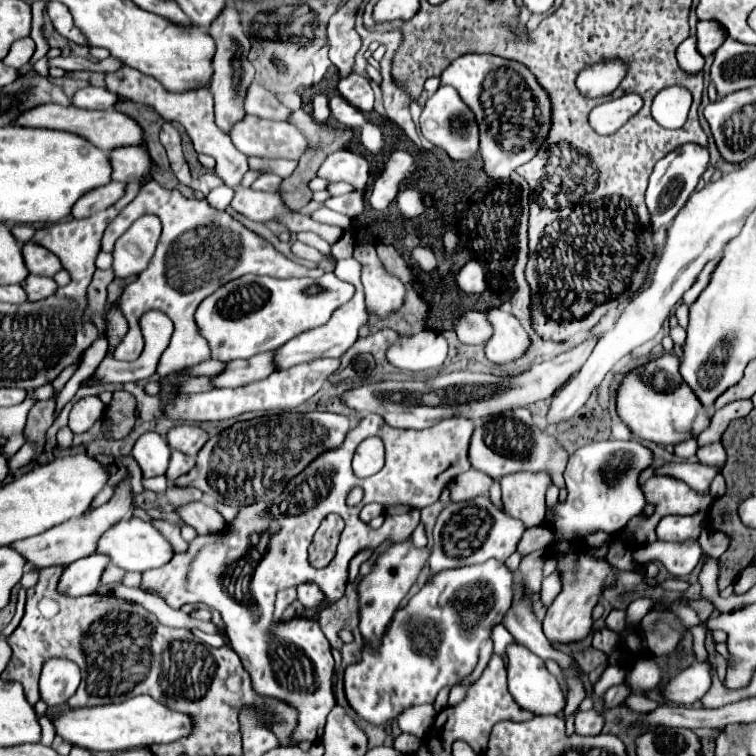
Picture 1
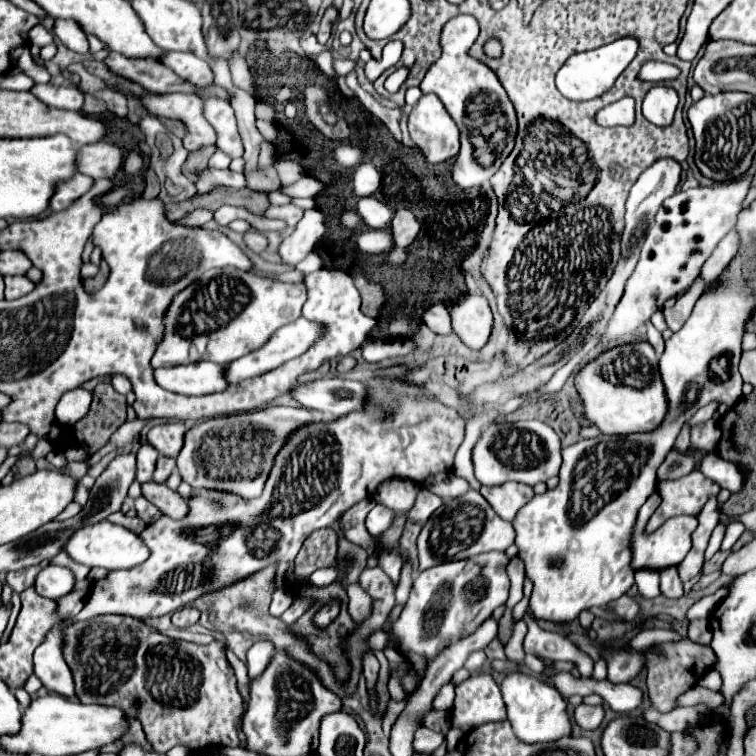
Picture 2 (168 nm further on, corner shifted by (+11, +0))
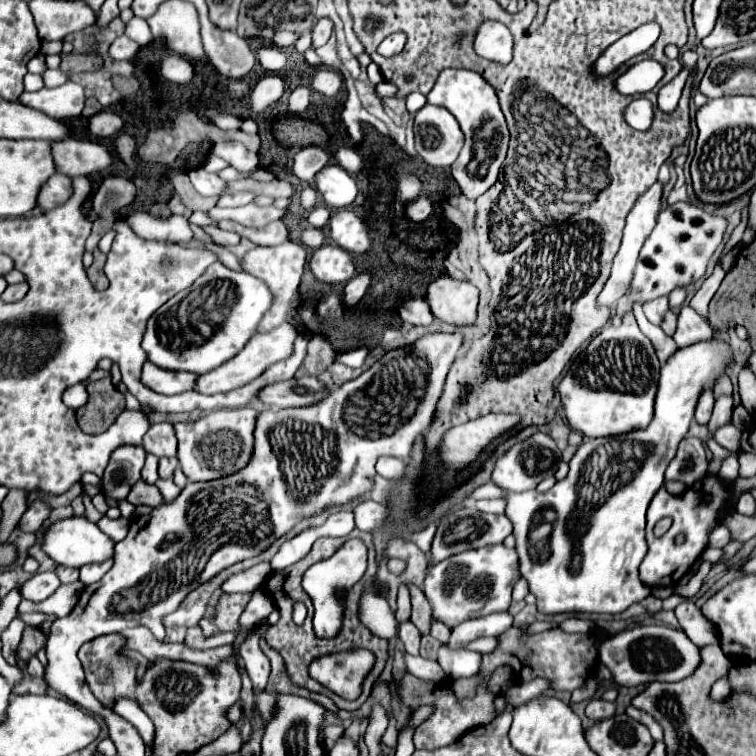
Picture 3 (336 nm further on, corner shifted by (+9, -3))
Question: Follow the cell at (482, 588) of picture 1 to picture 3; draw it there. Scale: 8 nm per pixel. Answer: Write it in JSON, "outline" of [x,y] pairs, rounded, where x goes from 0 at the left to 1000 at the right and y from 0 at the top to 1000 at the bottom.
{"outline":[[[656,720],[648,725],[616,728],[608,730],[606,735],[595,735],[574,746],[561,767],[558,780],[571,799],[574,820],[582,820],[590,828],[601,831],[603,825],[619,817],[632,817],[651,810],[672,807],[677,778],[685,765],[688,757],[685,757],[683,728],[669,725],[667,720]]]}

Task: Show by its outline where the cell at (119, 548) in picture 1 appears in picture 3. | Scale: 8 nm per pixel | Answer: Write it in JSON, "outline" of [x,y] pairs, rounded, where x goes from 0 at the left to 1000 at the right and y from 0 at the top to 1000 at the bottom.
{"outline":[[[103,683],[74,688],[71,693],[66,693],[66,698],[53,712],[53,725],[74,746],[93,749],[93,751],[106,751],[119,743],[135,743],[151,733],[151,717],[124,690]]]}

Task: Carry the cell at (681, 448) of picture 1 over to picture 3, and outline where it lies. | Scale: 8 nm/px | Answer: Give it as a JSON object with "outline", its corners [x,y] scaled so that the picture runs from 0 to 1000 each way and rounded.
{"outline":[[[955,495],[950,499],[946,512],[944,512],[944,524],[963,524],[968,522],[970,511],[967,503],[960,495]]]}

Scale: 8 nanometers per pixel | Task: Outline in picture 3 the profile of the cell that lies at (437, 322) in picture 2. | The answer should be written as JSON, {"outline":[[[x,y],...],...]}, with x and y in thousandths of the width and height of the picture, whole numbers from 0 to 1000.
{"outline":[[[540,394],[540,397],[529,399],[524,405],[524,415],[529,418],[532,426],[545,429],[545,431],[553,431],[553,429],[566,431],[574,423],[574,418],[569,413],[569,405],[558,394]]]}

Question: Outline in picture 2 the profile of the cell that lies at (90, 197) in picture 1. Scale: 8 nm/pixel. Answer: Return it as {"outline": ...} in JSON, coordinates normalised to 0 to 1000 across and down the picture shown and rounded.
{"outline":[[[101,229],[93,239],[85,239],[74,247],[71,261],[66,263],[66,276],[71,282],[90,276],[90,271],[95,271],[95,266],[106,263],[111,255],[116,255],[122,245],[124,245],[122,234],[111,234],[108,229]]]}

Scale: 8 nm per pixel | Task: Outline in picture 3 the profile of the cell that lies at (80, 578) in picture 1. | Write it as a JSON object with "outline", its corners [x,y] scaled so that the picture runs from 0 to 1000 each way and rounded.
{"outline":[[[48,757],[40,767],[34,767],[26,775],[26,786],[34,794],[56,796],[63,788],[69,788],[77,775],[79,775],[79,767],[77,767],[77,762],[71,757]]]}

